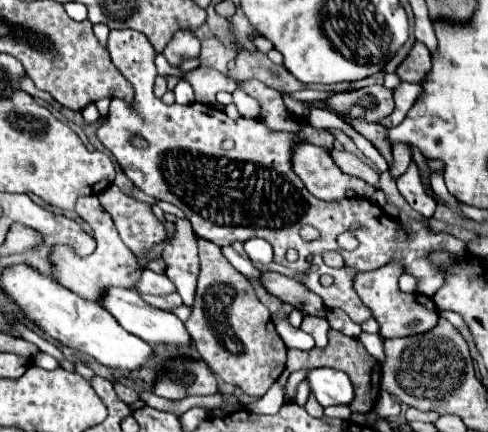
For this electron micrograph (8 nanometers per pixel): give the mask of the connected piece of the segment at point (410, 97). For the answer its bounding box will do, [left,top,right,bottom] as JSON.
[380,83,422,127]

